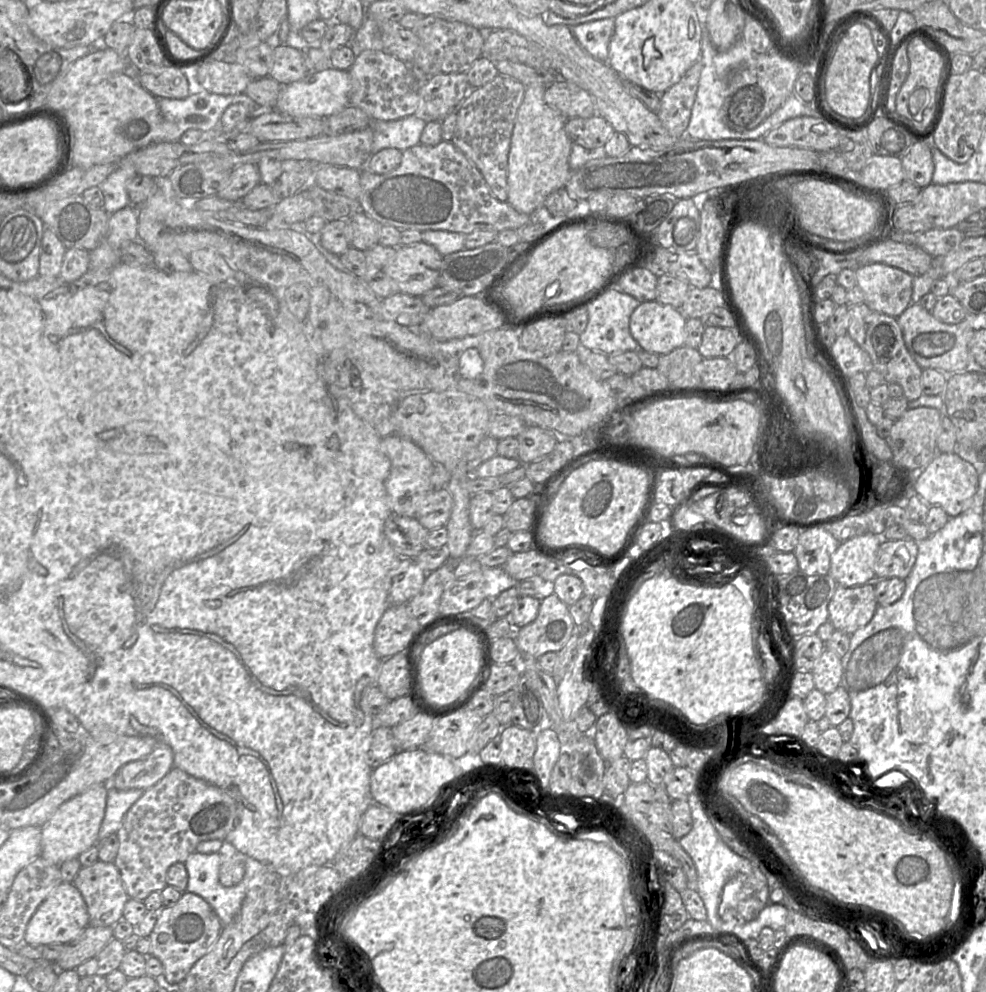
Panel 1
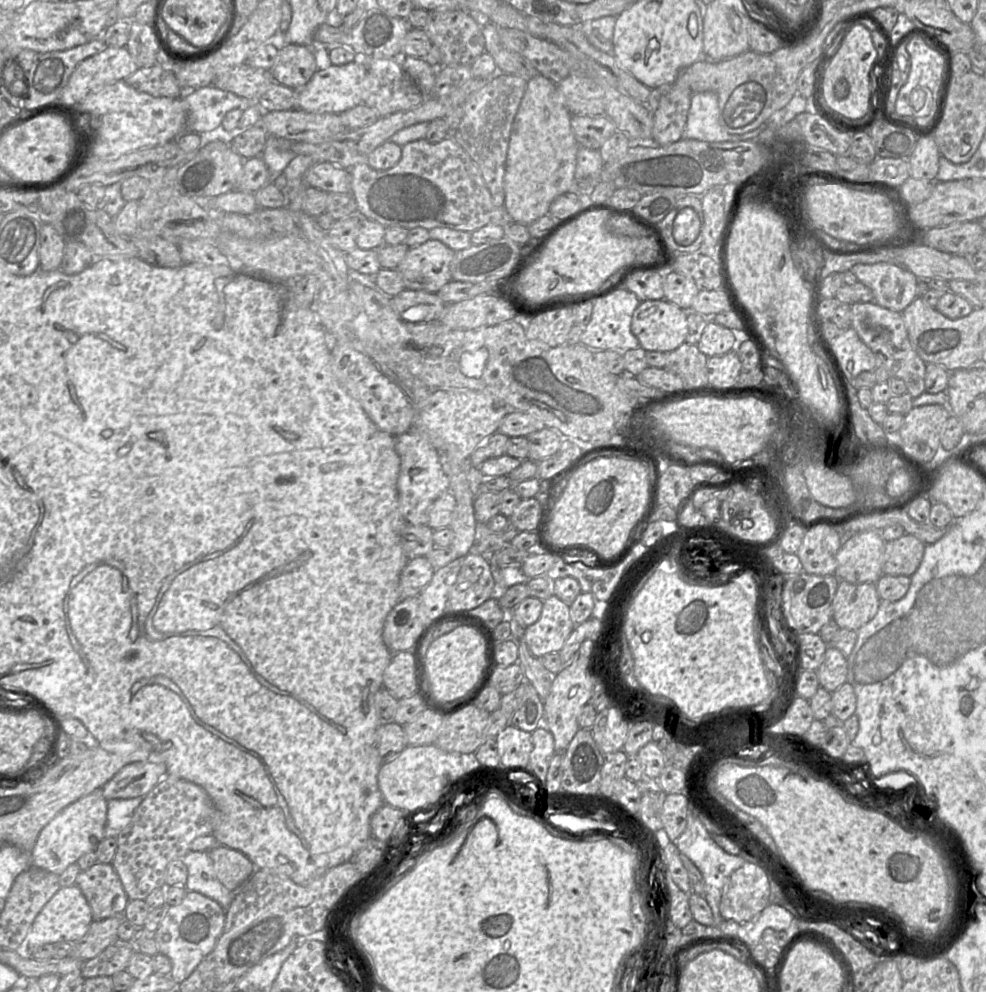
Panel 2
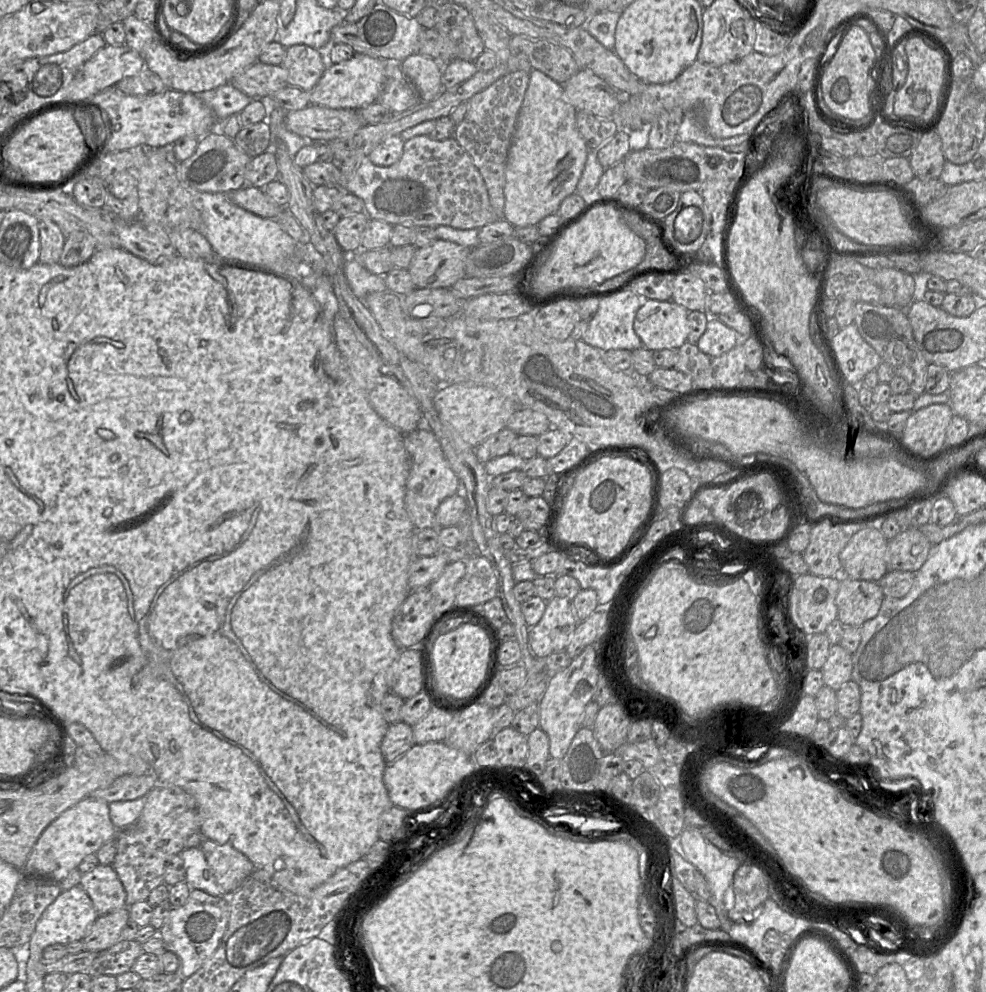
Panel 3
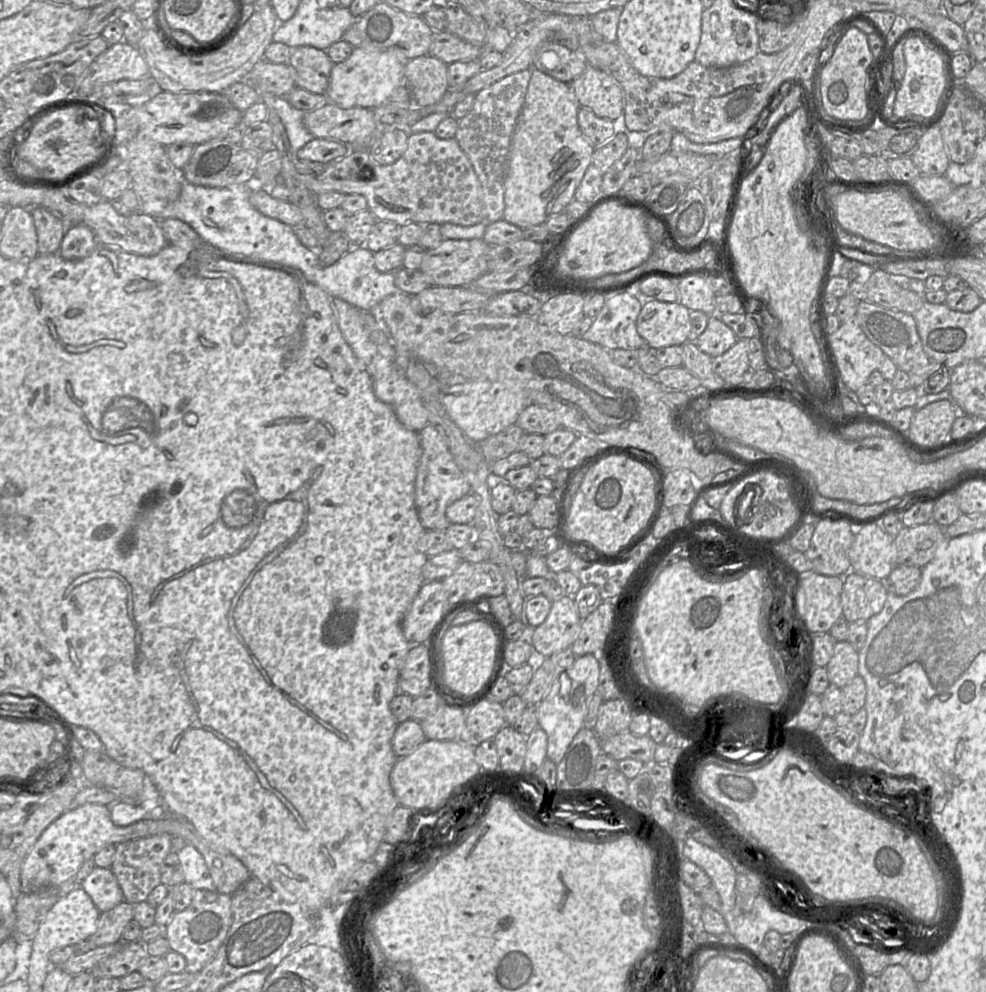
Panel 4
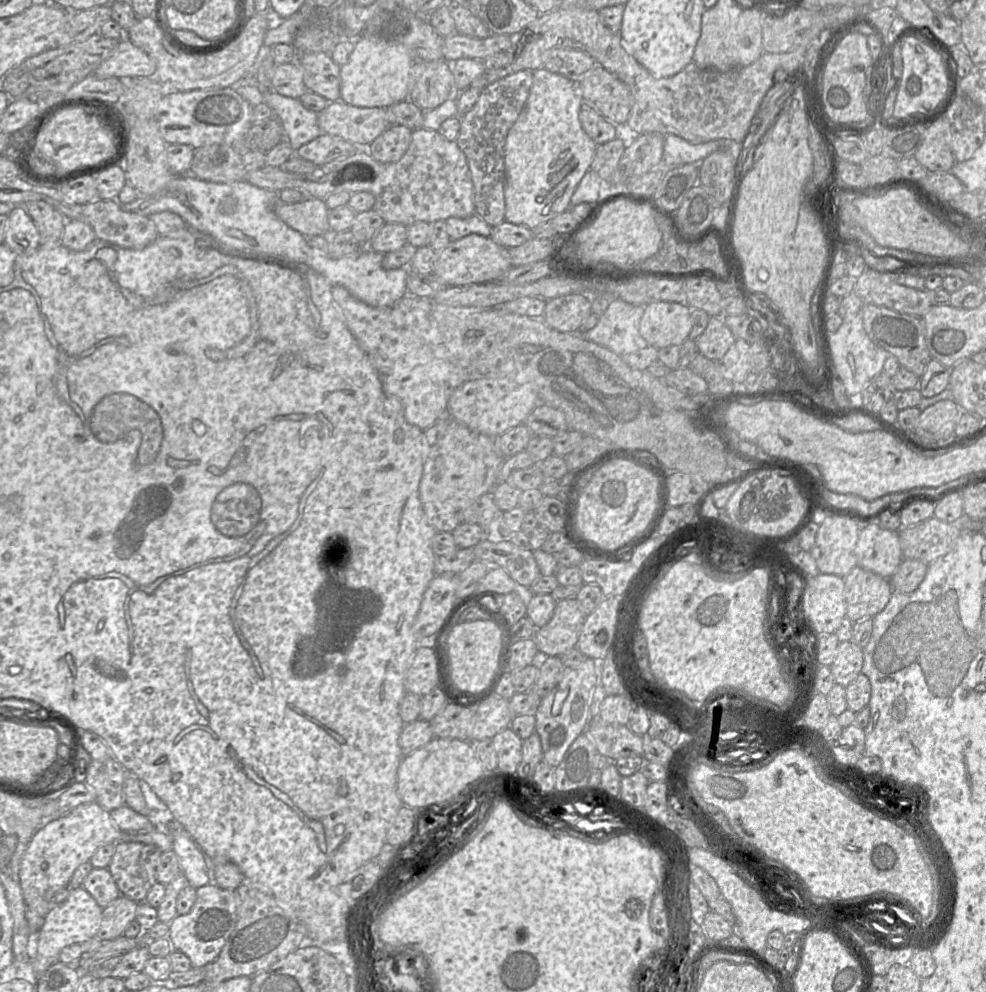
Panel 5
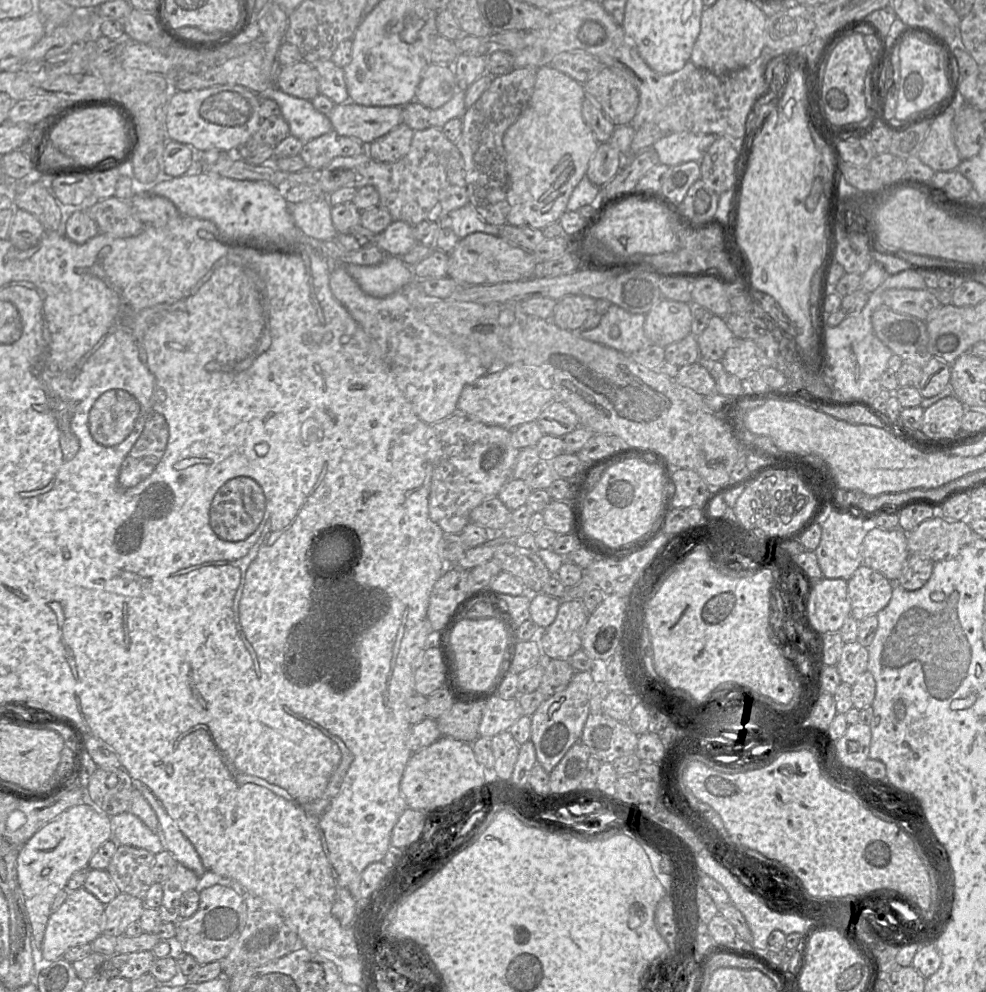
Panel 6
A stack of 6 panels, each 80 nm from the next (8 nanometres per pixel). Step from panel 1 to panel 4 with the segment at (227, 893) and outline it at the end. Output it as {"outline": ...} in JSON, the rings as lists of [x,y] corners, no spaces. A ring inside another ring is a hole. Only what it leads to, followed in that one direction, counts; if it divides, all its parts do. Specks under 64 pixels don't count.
{"outline":[[[185,845],[178,858],[183,868],[184,883],[193,890],[217,891],[203,856],[193,845]]]}

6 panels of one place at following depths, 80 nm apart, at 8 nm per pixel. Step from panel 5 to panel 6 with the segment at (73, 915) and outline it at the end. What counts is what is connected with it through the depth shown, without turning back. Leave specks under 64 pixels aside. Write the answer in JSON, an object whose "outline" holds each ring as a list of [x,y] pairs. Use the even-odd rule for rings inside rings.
{"outline":[[[81,887],[70,891],[64,903],[49,916],[41,944],[42,962],[63,958],[64,953],[77,945],[93,942],[105,929],[105,905]]]}

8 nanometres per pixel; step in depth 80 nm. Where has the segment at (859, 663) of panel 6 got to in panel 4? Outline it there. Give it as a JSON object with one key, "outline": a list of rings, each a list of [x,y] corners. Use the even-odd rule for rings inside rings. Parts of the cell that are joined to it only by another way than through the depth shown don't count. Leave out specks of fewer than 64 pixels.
{"outline":[[[836,642],[834,653],[826,666],[830,684],[843,688],[858,675],[858,651],[848,642]]]}

